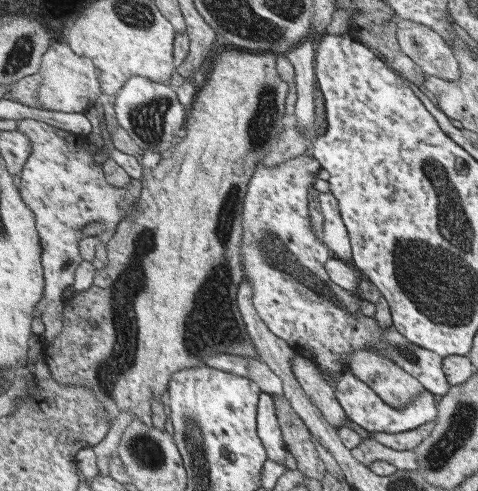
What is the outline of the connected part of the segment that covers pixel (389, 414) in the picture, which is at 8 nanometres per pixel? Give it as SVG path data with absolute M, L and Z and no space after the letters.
M346 371L344 375L337 381L336 395L340 403L345 409L345 414L349 421L358 424L367 432L385 432L387 434L397 434L413 430L426 422L435 420L437 410L435 410L435 400L429 391L418 394L411 402L408 402L403 408L391 407L385 404L379 398L376 391L372 391L365 383L362 383L353 374Z

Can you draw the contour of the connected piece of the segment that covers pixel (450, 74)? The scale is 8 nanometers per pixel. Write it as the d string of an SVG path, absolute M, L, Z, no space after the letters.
M403 20L396 21L396 39L400 50L420 67L424 75L445 81L459 79L459 66L448 43L428 26Z

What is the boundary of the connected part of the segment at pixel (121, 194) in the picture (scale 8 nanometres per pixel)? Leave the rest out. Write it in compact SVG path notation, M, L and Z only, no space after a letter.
M24 119L17 122L17 129L27 134L32 140L33 154L26 162L21 176L20 193L24 201L36 214L36 227L43 242L44 271L46 289L44 298L47 302L41 318L47 325L41 335L44 343L51 342L62 329L62 309L65 290L75 284L75 272L84 258L80 242L84 239L84 229L93 223L105 223L107 226L119 225L124 220L122 208L130 208L143 194L141 179L131 180L126 188L111 186L105 178L105 170L99 164L85 166L87 162L77 162L79 146L75 133L50 125L36 119Z

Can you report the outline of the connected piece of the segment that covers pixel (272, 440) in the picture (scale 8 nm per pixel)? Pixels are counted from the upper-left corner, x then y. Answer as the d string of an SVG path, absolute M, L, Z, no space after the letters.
M263 392L258 408L259 433L268 451L268 458L286 465L287 444L283 442L283 431L278 419L274 395Z

